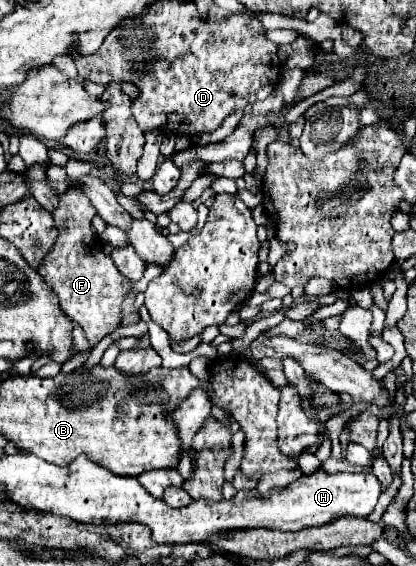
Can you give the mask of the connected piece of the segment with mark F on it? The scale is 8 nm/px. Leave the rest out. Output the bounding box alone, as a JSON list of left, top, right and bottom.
[37,188,164,348]

